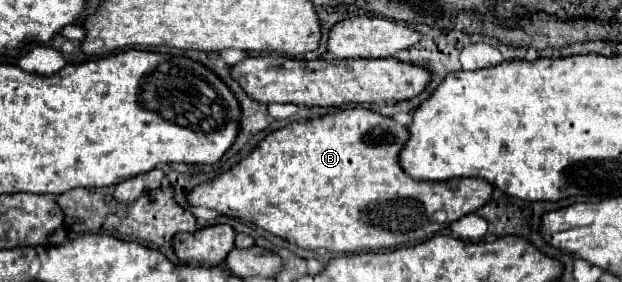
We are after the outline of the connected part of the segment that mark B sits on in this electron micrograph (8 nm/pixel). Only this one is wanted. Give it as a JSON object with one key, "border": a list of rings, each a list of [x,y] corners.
{"border":[[[351,107],[335,115],[295,121],[269,133],[239,165],[209,183],[197,185],[189,195],[195,207],[209,207],[229,217],[251,221],[269,233],[303,249],[327,249],[331,253],[359,253],[395,249],[421,243],[461,217],[481,209],[493,197],[485,179],[417,181],[399,165],[399,153],[409,141],[409,129],[391,117],[365,107]]]}

